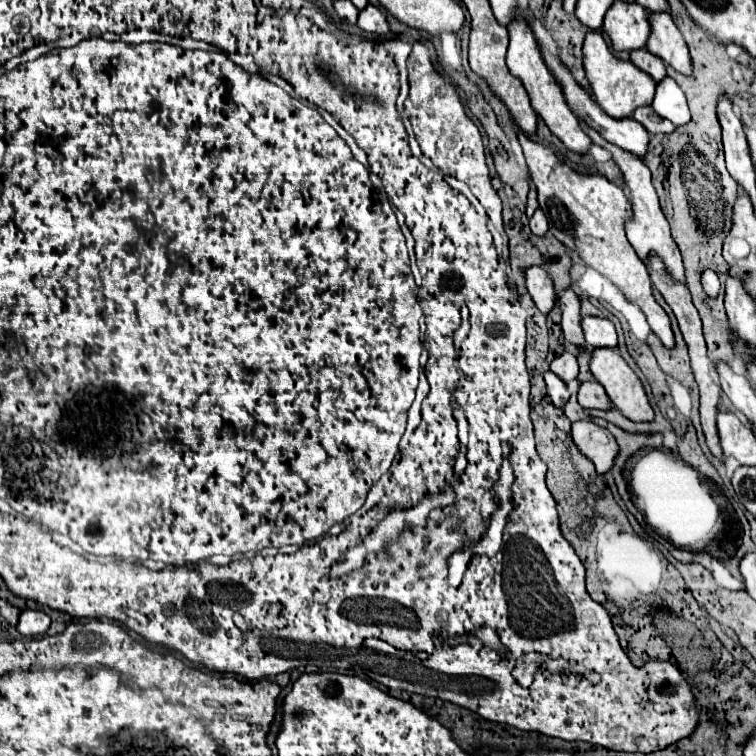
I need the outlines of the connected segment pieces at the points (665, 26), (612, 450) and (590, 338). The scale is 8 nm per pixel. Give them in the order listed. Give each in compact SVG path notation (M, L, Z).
M649 13L651 35L647 41L647 49L669 63L675 71L687 75L691 73L691 59L687 51L687 43L683 41L679 29L675 27L669 13Z
M575 421L571 425L571 437L575 447L589 461L593 461L597 473L605 473L611 469L617 455L617 443L607 429L595 425L593 421Z
M583 317L581 319L581 329L585 335L585 343L593 347L615 347L617 345L617 333L615 327L609 319L601 317Z

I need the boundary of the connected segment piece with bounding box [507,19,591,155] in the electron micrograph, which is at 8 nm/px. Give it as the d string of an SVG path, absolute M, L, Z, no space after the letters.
M515 21L511 23L509 29L509 51L507 51L507 67L509 71L525 85L527 93L529 93L529 99L531 99L531 105L533 109L537 111L537 115L547 123L547 127L551 129L551 133L555 137L561 139L561 143L573 151L573 153L579 153L579 155L585 155L591 147L591 139L587 137L587 133L581 129L579 125L579 119L571 113L571 109L567 109L567 103L563 101L563 93L559 89L559 83L553 81L547 65L543 65L543 57L539 53L539 47L537 47L537 41L533 37L533 31L527 27L525 21Z

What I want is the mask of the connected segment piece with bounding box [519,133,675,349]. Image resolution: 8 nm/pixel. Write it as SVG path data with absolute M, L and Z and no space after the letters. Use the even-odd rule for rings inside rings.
M519 133L519 143L523 147L531 179L539 193L539 205L549 219L549 231L565 247L571 247L587 267L599 271L615 287L619 287L627 301L635 303L645 313L651 331L661 339L661 343L667 349L673 349L675 337L671 331L669 317L663 311L663 307L655 301L647 267L637 257L635 249L631 247L625 235L625 221L633 217L631 203L627 201L625 193L601 175L575 173L571 167L567 167L555 157L551 147L535 143L523 133Z

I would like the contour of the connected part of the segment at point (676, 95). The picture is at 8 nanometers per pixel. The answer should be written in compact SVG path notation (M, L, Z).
M663 77L657 83L657 91L655 91L655 99L653 99L651 107L661 117L669 119L673 125L685 125L691 119L689 109L687 109L687 99L685 99L681 87L671 77Z

